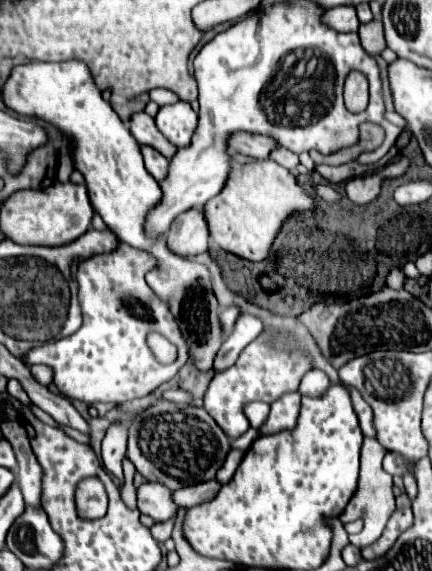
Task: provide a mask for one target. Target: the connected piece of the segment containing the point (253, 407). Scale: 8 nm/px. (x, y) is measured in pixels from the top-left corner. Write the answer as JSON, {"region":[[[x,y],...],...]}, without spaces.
{"region":[[[249,402],[245,406],[245,412],[249,416],[249,422],[253,428],[259,428],[265,420],[267,420],[267,412],[269,412],[269,404],[263,402]]]}

